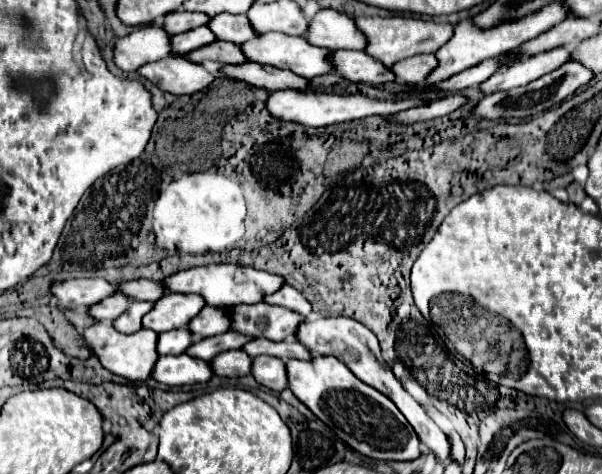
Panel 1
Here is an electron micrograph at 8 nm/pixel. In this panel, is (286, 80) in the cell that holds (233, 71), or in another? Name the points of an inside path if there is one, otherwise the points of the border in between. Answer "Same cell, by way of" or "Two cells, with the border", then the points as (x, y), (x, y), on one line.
Same cell, by way of (260, 75)

